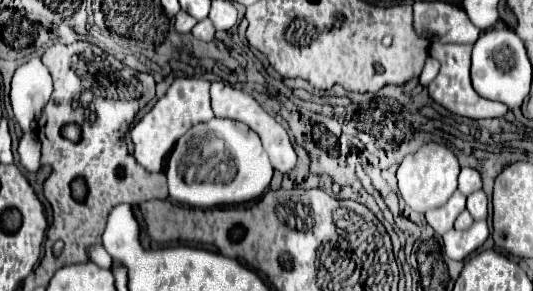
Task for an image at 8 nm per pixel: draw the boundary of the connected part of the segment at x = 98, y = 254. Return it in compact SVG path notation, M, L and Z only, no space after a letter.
M97 244L97 246L89 246L87 248L87 256L93 264L101 266L101 268L111 268L113 266L113 258L109 256L109 252L103 248L103 244Z

